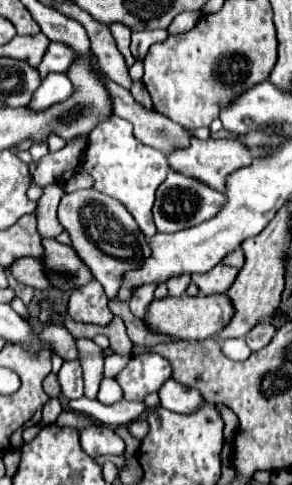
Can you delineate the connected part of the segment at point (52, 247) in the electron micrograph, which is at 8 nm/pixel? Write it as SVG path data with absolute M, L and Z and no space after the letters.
M42 239L42 263L44 273L56 291L72 291L72 287L82 287L92 281L88 267L78 261L76 251L70 245L62 245L54 239Z

